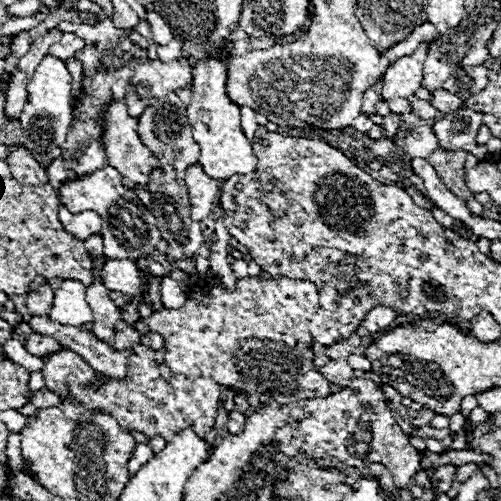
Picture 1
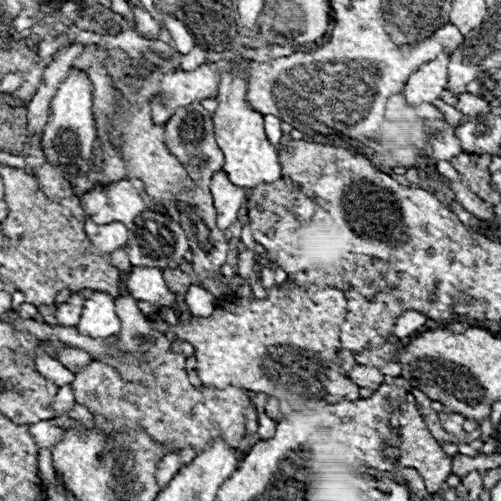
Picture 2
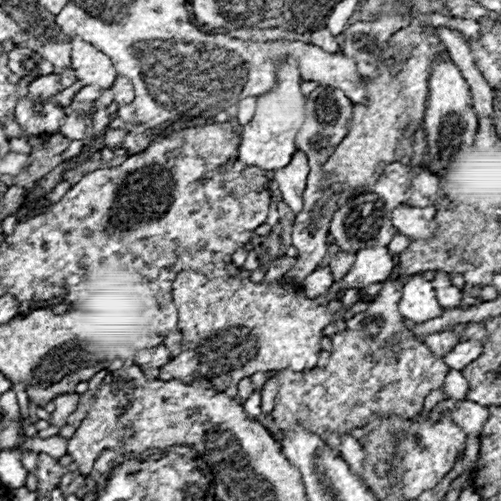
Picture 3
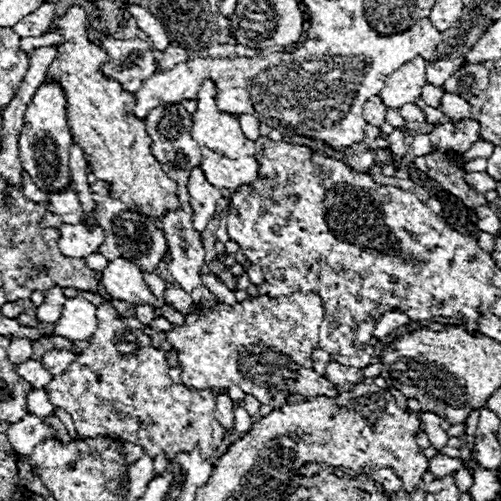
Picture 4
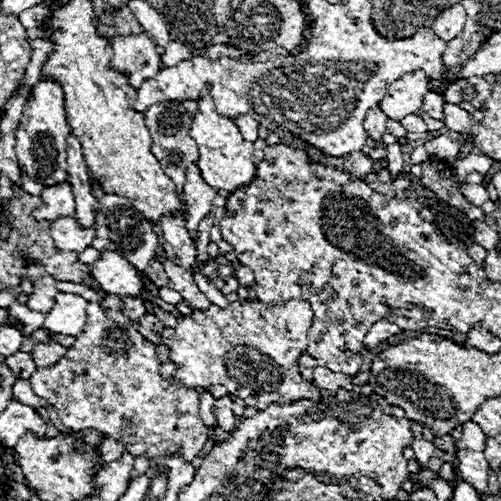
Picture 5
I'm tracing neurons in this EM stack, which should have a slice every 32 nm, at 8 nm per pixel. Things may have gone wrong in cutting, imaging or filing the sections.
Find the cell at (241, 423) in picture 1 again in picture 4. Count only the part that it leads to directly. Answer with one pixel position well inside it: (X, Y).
(243, 423)

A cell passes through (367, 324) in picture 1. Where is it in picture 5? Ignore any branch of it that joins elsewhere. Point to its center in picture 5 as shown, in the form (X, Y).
(382, 330)

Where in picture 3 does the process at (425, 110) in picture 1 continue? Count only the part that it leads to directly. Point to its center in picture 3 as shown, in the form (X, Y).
(64, 97)

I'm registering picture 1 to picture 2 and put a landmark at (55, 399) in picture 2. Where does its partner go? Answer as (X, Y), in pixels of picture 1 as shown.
(25, 387)

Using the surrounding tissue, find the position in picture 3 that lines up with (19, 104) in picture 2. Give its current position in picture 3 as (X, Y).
(500, 86)

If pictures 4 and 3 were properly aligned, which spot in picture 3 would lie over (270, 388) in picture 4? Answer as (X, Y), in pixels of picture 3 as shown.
(225, 371)

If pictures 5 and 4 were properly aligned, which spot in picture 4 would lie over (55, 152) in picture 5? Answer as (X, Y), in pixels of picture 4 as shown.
(57, 160)

